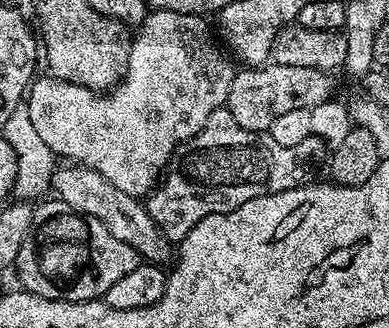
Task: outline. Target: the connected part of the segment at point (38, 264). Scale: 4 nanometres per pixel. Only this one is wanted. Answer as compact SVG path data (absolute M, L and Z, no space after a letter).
M50 197L33 208L31 227L28 229L27 236L24 237L23 244L20 245L16 270L18 269L18 279L22 282L19 284L23 291L31 291L33 295L39 295L45 299L88 303L105 297L108 289L112 289L112 285L116 285L120 277L132 273L132 269L136 269L139 262L140 257L136 249L132 249L132 245L124 245L124 241L119 241L117 237L112 237L112 233L108 233L108 229L104 229L104 225L100 225L96 217L81 215L62 199Z

